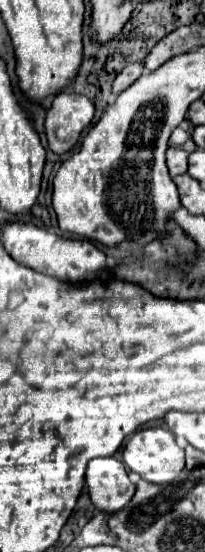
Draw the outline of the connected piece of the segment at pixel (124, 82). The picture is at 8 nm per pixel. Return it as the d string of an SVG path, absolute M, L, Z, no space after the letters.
M133 62L127 68L123 68L123 72L115 78L113 82L113 94L117 96L119 92L123 92L125 88L129 88L139 76L143 74L143 62Z

